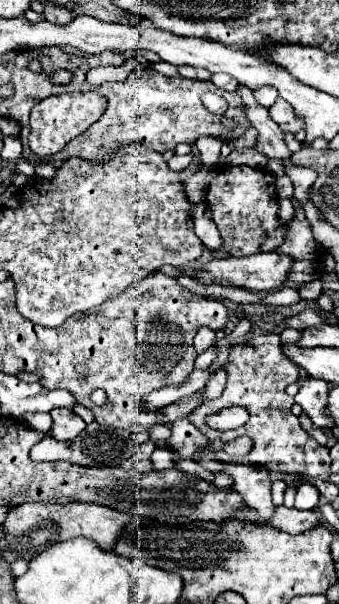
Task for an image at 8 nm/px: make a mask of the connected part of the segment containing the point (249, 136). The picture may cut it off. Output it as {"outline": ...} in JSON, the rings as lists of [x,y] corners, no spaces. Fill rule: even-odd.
{"outline":[[[247,128],[242,139],[232,140],[235,148],[255,148],[255,140],[257,140],[257,130],[255,128]]]}

